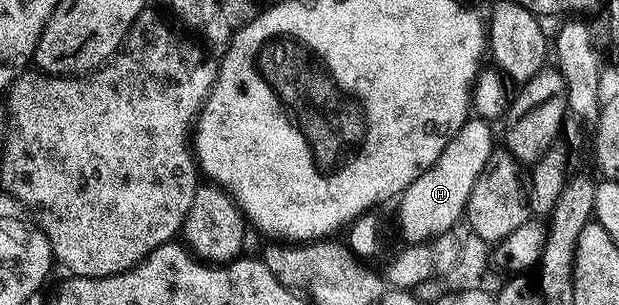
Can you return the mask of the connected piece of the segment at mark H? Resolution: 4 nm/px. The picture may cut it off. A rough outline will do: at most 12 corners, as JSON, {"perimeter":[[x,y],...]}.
{"perimeter":[[468,118],[399,196],[411,244],[447,235],[498,147]]}

